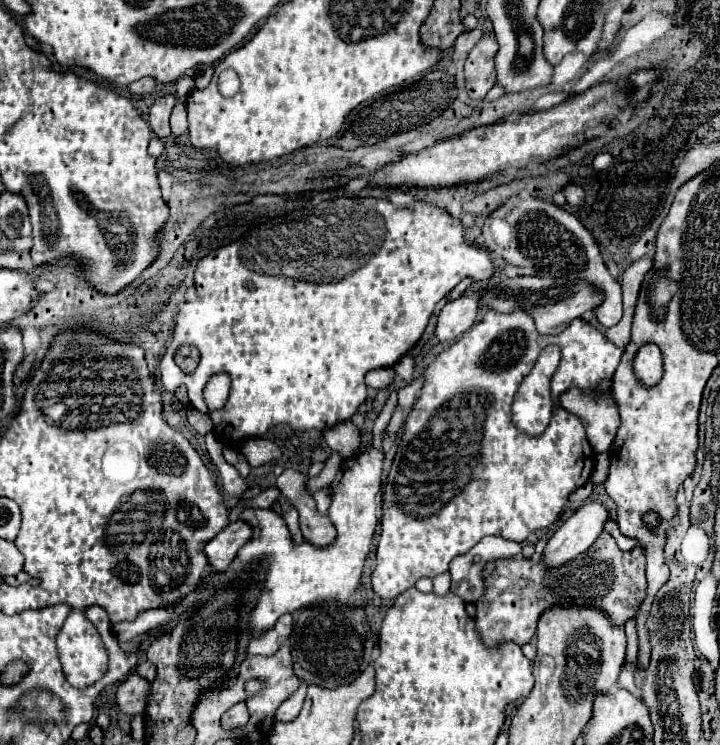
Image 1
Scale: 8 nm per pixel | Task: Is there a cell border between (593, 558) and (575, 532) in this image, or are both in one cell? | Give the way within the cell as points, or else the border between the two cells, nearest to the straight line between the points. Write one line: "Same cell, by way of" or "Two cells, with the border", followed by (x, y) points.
Two cells, with the border (540, 562), (544, 569), (560, 569), (561, 566), (567, 565), (567, 562), (578, 558), (579, 554), (586, 552), (604, 531)

